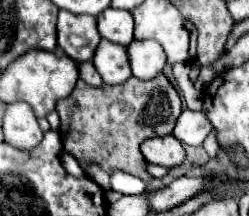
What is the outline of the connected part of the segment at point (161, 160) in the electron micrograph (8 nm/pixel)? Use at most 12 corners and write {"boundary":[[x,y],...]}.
{"boundary":[[174,135],[152,137],[140,149],[148,163],[166,169],[186,159]]}

